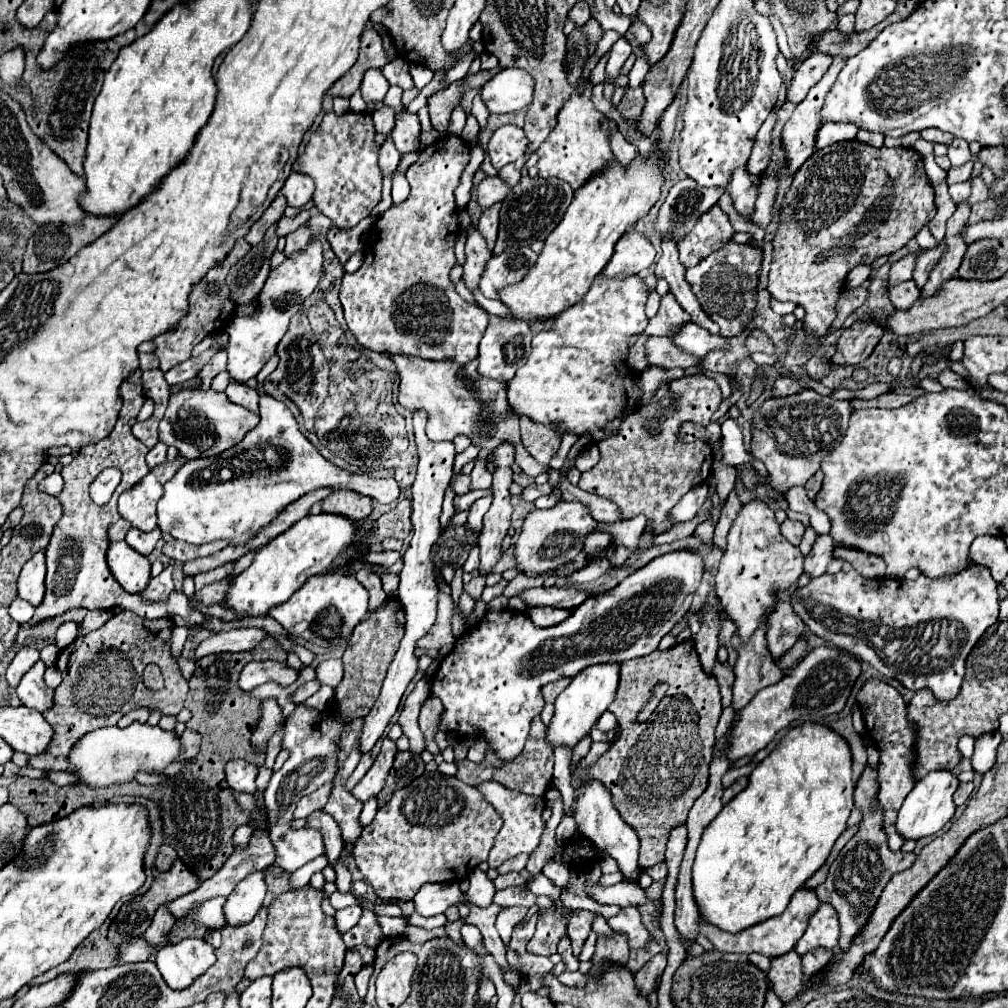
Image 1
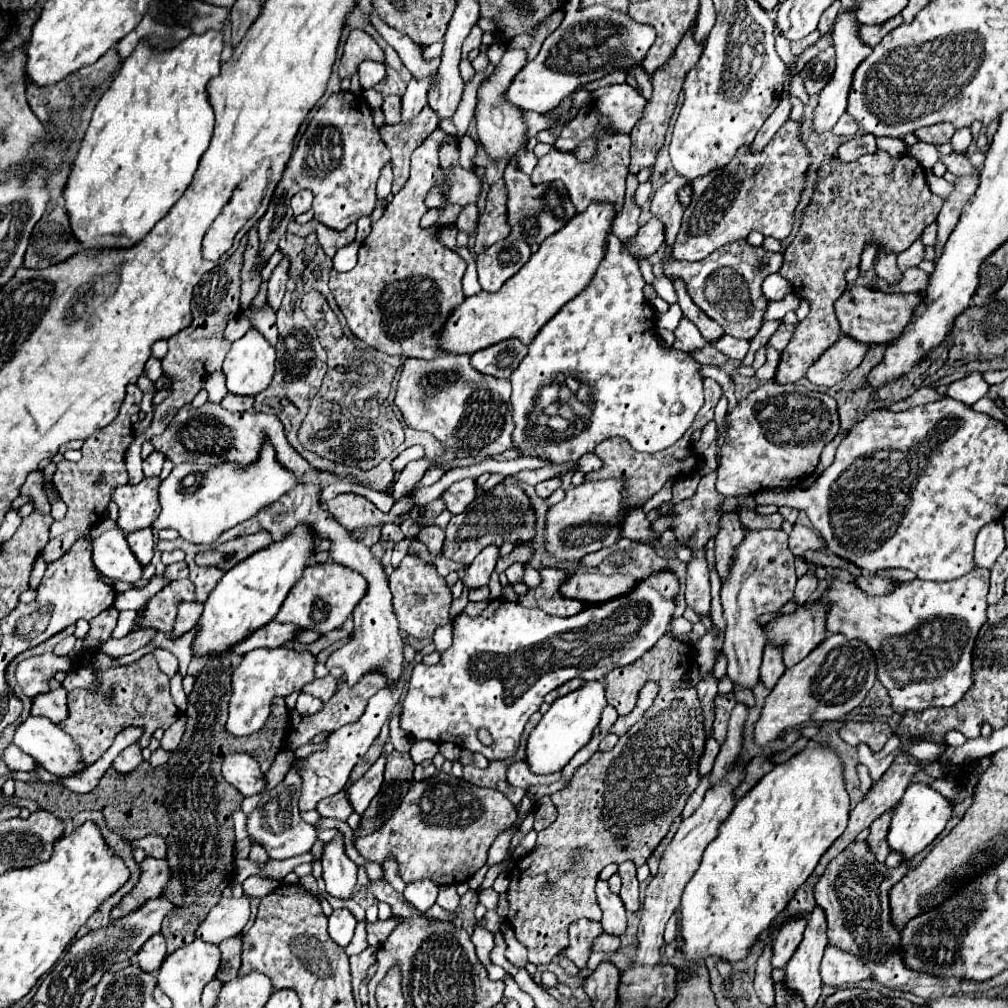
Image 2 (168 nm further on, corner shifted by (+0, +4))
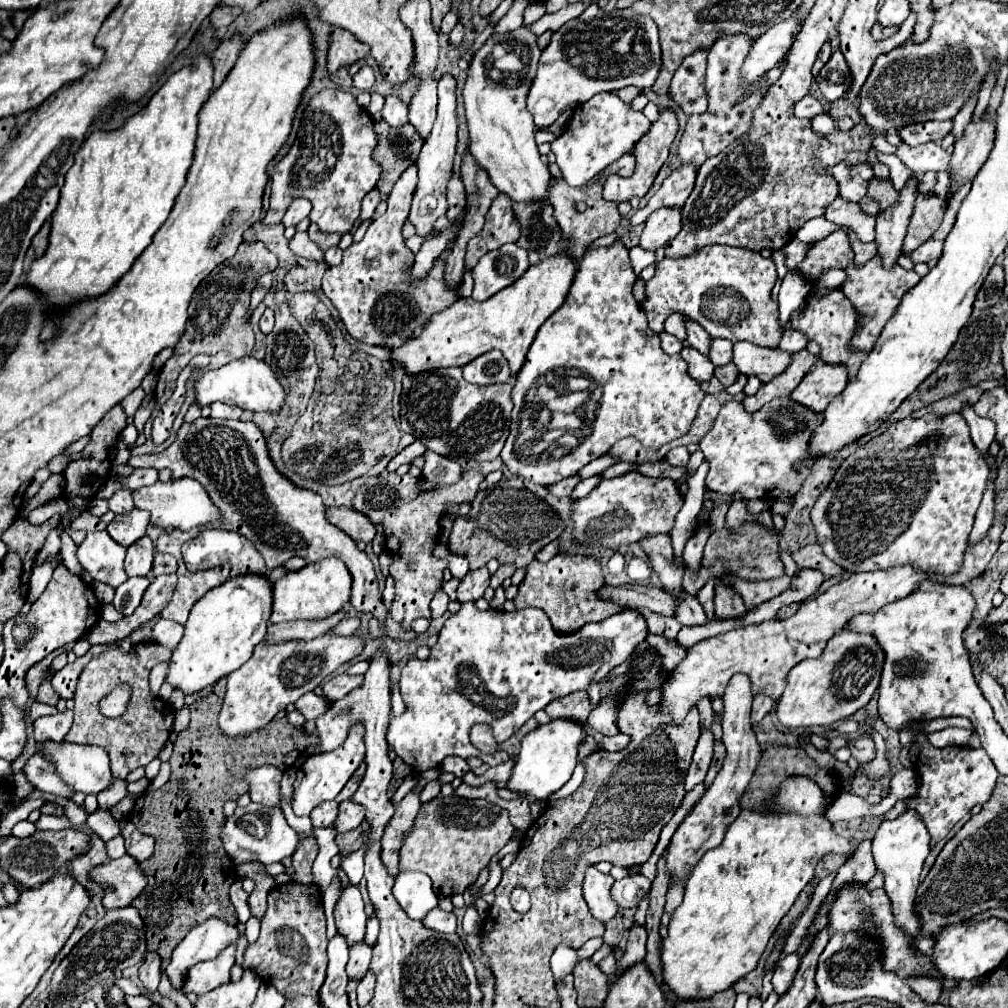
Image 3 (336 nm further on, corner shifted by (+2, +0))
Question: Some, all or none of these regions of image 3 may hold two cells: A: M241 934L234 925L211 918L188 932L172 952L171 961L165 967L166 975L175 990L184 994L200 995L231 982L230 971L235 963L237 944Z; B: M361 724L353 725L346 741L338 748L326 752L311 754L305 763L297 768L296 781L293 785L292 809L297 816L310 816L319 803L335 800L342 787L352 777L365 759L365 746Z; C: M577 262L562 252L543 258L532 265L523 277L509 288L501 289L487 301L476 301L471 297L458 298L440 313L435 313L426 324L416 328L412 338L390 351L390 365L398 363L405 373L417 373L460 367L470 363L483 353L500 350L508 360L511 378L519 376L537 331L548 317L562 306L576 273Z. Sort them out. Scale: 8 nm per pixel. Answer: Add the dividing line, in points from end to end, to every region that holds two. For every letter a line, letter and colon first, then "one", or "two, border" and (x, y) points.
A: two, border (237, 941), (234, 939), (214, 957), (199, 961), (193, 965), (187, 971), (181, 988)
B: one
C: one

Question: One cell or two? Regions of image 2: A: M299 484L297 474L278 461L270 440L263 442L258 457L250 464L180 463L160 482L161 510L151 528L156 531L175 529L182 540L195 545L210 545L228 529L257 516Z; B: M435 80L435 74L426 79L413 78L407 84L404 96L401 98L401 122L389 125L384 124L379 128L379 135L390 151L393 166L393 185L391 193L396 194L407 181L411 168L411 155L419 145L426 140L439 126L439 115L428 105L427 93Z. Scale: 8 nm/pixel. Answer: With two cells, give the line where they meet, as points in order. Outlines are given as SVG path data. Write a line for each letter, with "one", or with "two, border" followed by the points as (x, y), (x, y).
A: one
B: two, border (427, 104), (408, 122), (401, 122)

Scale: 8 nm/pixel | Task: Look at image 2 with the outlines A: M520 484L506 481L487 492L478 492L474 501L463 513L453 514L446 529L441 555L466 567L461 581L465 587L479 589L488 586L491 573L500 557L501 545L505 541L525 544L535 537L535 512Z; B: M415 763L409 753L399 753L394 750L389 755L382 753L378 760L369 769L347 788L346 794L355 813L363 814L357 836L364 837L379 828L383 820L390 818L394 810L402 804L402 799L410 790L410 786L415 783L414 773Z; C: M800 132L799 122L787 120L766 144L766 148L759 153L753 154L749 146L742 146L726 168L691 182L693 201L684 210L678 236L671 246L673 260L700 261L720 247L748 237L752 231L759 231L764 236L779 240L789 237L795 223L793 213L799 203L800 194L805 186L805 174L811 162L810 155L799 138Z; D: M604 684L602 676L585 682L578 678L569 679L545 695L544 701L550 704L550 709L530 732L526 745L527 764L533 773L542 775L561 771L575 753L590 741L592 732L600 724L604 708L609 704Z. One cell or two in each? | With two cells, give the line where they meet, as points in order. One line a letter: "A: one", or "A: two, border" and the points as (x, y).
A: two, border (498, 548), (492, 543), (488, 544), (466, 567)
B: two, border (387, 756), (380, 788), (363, 813)
C: one
D: two, border (583, 683), (572, 691), (558, 696), (551, 704)

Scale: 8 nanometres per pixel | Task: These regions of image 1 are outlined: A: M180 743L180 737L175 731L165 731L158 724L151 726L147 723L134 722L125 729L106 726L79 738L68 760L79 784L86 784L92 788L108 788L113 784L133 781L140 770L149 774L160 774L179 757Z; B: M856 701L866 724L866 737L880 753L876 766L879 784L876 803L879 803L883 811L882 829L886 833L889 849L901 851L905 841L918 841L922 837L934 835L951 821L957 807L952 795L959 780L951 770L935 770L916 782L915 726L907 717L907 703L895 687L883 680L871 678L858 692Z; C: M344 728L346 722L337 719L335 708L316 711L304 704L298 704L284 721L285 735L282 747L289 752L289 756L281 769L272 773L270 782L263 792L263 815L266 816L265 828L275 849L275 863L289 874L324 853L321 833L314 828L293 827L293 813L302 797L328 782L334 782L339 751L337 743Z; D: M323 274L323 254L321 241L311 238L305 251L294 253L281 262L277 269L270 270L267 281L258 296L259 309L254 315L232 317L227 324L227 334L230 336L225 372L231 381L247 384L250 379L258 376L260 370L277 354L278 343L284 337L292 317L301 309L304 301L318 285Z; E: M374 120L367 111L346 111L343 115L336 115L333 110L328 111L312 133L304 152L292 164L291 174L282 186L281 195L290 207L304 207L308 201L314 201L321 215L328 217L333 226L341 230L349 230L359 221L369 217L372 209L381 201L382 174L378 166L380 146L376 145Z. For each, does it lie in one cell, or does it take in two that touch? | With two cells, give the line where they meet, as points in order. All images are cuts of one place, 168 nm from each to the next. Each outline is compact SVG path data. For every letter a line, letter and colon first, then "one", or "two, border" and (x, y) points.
A: one
B: two, border (916, 782), (903, 799), (896, 815), (895, 830), (905, 840)
C: one
D: one
E: two, border (291, 172), (302, 172), (311, 178), (314, 184), (312, 199)

